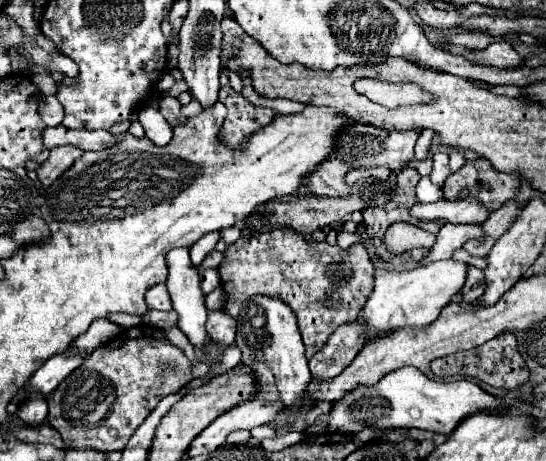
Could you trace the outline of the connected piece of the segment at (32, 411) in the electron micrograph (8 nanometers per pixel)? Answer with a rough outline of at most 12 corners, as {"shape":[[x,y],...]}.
{"shape":[[29,396],[17,410],[27,426],[41,426],[47,420],[43,396]]}

